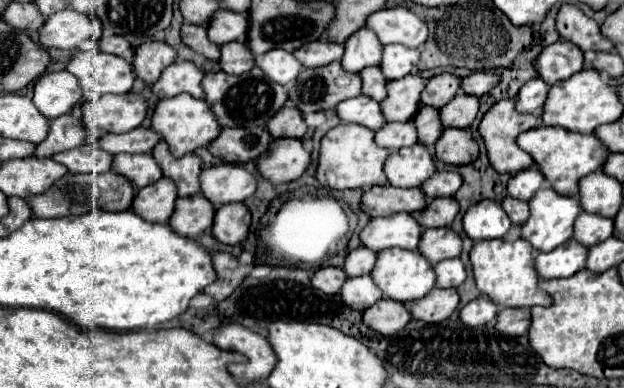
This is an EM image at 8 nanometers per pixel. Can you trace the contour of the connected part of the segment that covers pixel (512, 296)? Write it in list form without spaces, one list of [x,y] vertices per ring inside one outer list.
[[[486,240],[476,242],[470,250],[470,264],[474,272],[474,282],[482,294],[486,294],[498,308],[532,308],[550,306],[552,300],[546,292],[538,288],[538,274],[534,268],[532,246],[526,240]]]

